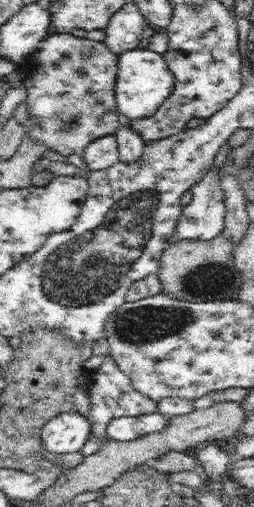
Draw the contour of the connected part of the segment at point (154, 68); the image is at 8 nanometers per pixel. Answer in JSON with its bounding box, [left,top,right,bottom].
[113,48,173,118]

